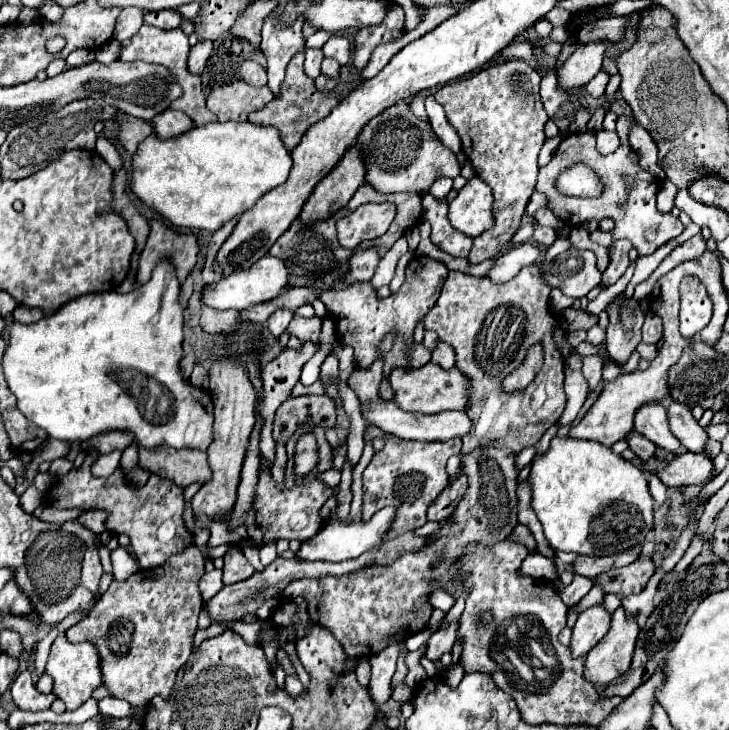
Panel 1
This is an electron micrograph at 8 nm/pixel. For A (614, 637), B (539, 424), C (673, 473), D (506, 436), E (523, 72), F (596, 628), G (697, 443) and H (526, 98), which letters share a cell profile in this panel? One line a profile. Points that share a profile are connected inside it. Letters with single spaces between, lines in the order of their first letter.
A
B D
C
E H
F
G

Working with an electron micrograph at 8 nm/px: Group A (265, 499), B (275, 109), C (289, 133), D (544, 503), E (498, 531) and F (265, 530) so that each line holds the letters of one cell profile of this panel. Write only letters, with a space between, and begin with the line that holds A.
A F
B C
D
E

